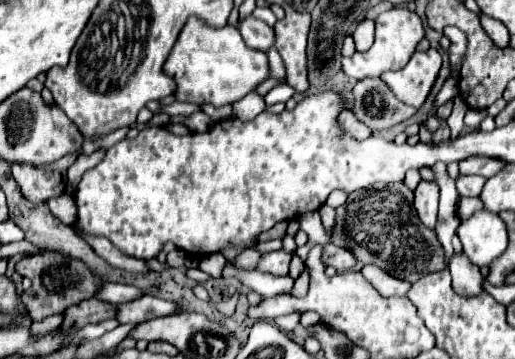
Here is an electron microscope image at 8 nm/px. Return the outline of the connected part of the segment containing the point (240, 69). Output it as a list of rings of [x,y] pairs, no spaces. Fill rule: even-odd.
[[[190,18],[164,64],[164,72],[176,80],[176,100],[200,106],[224,106],[234,104],[248,92],[256,90],[256,86],[270,76],[270,66],[266,52],[248,48],[236,26],[210,28],[204,26],[202,20]]]

